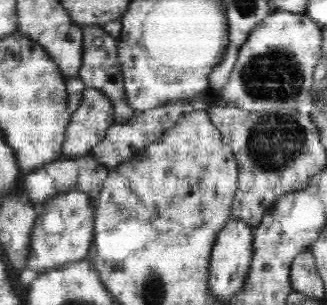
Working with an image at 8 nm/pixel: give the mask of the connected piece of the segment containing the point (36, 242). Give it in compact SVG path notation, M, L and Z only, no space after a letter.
M70 191L62 192L42 205L29 237L28 268L42 274L73 261L87 259L95 231L95 206L91 199L91 193Z

